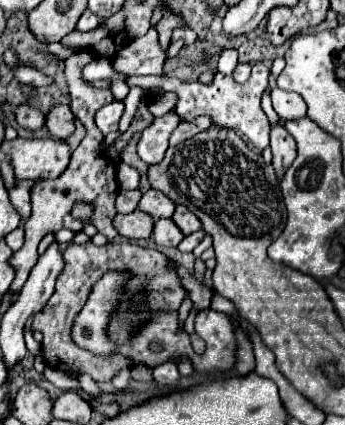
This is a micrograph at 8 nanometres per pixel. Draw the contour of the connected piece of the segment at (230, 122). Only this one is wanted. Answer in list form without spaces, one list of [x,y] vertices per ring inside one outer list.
[[[255,64],[253,72],[249,76],[249,80],[245,84],[237,84],[231,76],[225,76],[221,72],[217,72],[213,76],[211,84],[203,84],[203,82],[181,82],[179,78],[173,76],[130,76],[127,77],[127,84],[131,88],[140,86],[146,90],[159,88],[164,92],[175,92],[177,94],[177,106],[175,112],[179,114],[179,118],[183,122],[191,122],[199,116],[209,116],[213,126],[219,128],[233,128],[239,130],[255,148],[267,148],[269,146],[269,120],[261,108],[261,96],[269,84],[269,68],[265,64]]]

